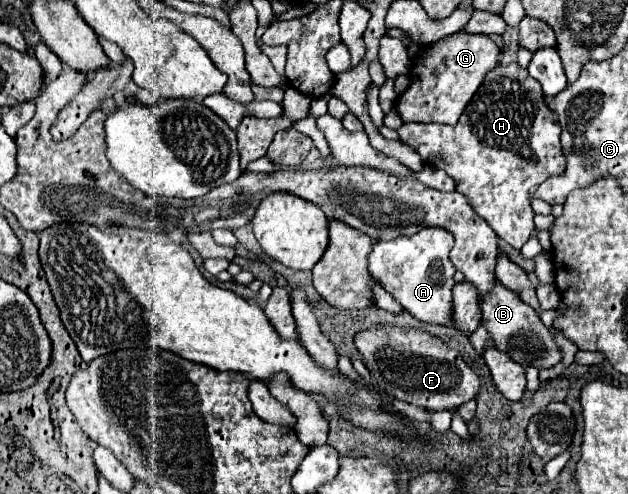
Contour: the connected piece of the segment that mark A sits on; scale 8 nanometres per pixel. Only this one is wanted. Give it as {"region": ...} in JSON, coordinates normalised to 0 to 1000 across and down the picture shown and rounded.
{"region":[[[674,462],[658,478],[632,478],[626,486],[600,486],[584,518],[588,530],[588,551],[597,559],[607,579],[648,628],[654,632],[664,648],[670,652],[693,652],[693,656],[715,656],[718,652],[718,583],[721,583],[721,555],[728,551],[725,538],[715,526],[715,510],[725,494],[725,482],[718,470],[709,462]]]}

